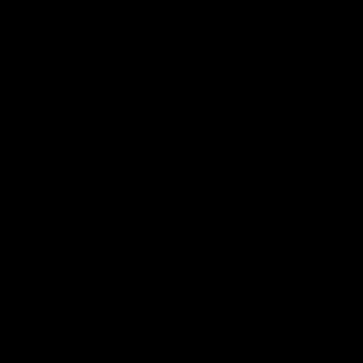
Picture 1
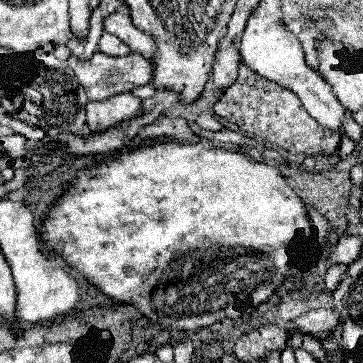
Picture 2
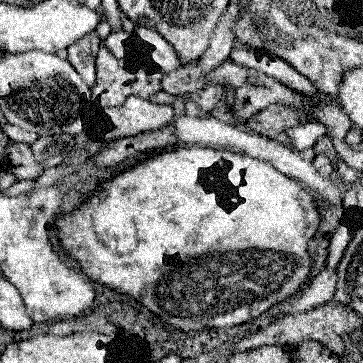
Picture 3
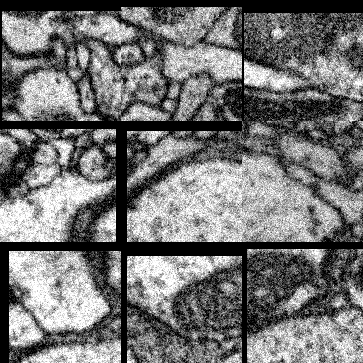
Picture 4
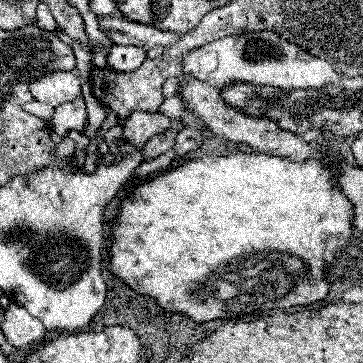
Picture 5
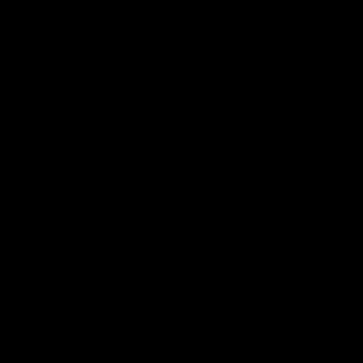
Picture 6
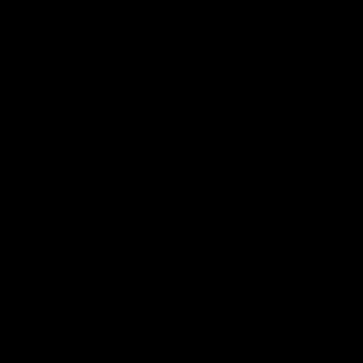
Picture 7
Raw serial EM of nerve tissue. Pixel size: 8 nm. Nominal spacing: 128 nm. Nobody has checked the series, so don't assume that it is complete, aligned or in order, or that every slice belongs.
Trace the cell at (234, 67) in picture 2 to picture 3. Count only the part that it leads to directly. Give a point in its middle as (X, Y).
(214, 94)

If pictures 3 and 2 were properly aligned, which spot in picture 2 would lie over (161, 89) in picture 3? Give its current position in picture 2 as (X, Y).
(157, 88)

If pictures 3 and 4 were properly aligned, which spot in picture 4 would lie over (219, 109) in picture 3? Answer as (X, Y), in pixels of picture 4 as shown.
(218, 115)

